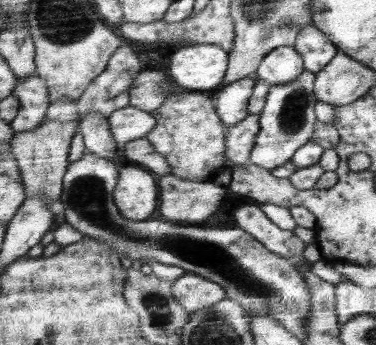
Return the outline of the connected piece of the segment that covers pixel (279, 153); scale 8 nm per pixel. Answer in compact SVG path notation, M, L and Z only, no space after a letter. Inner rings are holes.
M305 70L297 80L289 84L272 85L266 109L261 114L263 128L250 158L255 164L269 169L283 166L291 162L307 142L312 141L319 122L316 109L320 100L315 94L317 73Z

